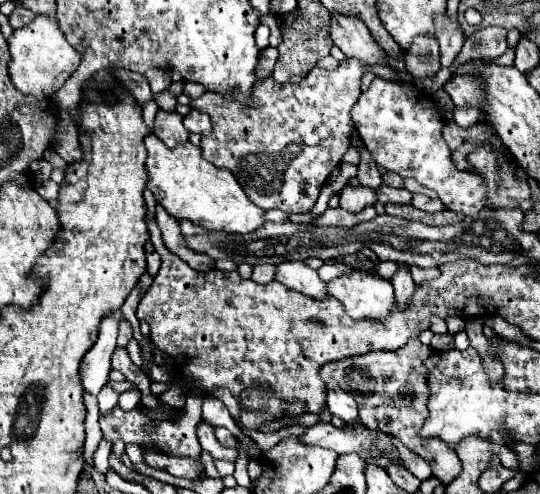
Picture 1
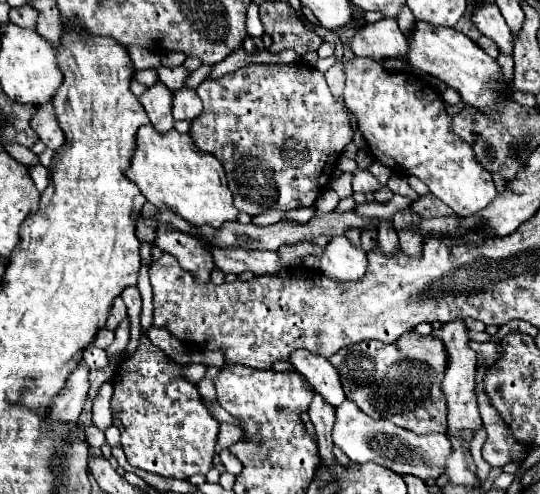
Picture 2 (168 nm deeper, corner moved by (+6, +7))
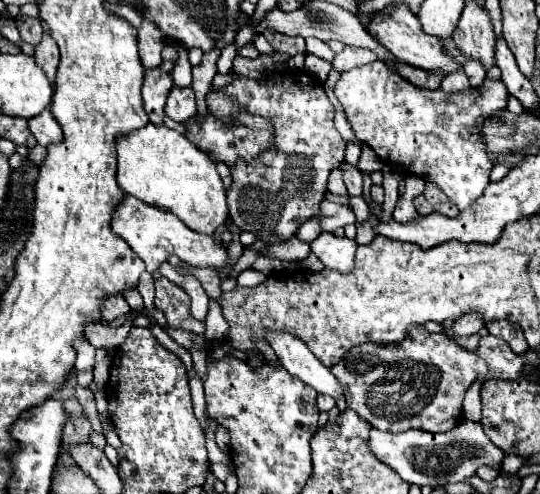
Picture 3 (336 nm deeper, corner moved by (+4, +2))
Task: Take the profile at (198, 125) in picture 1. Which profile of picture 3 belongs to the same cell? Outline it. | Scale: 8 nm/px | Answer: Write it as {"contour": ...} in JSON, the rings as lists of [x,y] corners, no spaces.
{"contour":[[[172,87],[164,111],[166,111],[166,115],[170,119],[186,123],[188,119],[192,119],[196,115],[196,97],[194,97],[194,91],[190,87],[186,87],[186,89]]]}

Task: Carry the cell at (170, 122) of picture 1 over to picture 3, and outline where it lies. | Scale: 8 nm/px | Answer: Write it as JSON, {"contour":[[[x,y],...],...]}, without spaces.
{"contour":[[[160,69],[146,71],[144,75],[144,85],[142,85],[142,99],[144,99],[144,109],[154,125],[164,123],[164,103],[168,99],[168,91],[172,89],[172,77],[168,73],[162,73]]]}

